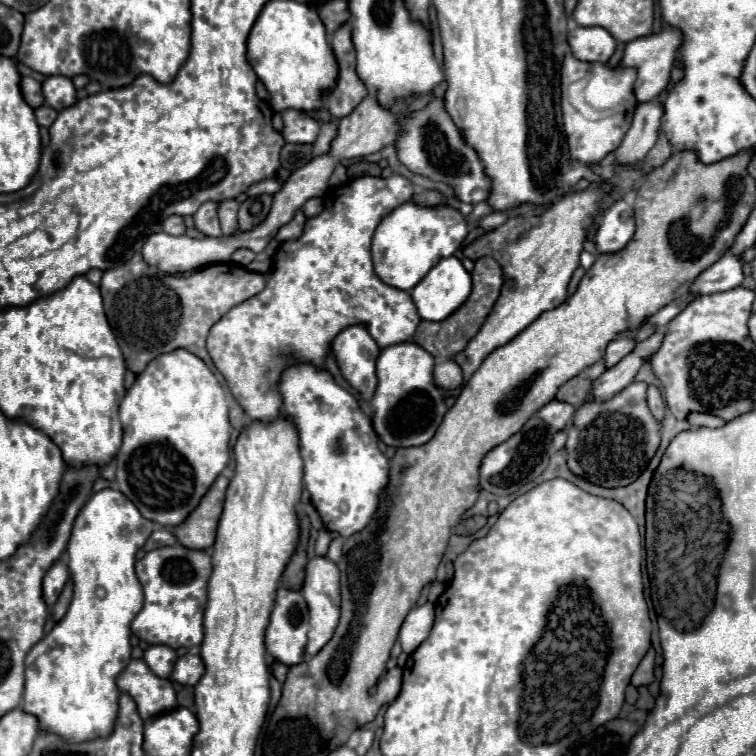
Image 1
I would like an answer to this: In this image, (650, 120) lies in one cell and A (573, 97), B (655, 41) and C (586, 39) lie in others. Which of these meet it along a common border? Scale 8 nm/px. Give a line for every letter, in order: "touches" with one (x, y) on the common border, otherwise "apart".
A: touches (628, 129)
B: touches (647, 101)
C: apart

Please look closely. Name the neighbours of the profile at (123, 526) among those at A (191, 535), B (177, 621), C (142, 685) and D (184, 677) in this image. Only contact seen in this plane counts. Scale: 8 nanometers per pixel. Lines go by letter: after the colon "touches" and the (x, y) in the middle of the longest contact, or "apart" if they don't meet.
A: apart
B: touches (144, 597)
C: touches (119, 675)
D: apart

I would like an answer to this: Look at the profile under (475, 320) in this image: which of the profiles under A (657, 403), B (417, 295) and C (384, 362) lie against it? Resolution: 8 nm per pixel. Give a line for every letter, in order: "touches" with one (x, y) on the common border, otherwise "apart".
A: apart
B: touches (456, 309)
C: touches (423, 348)

